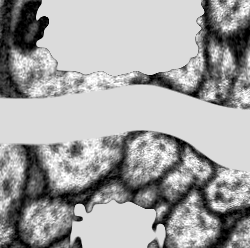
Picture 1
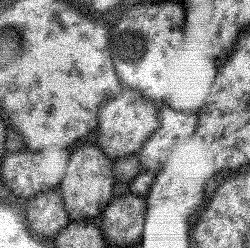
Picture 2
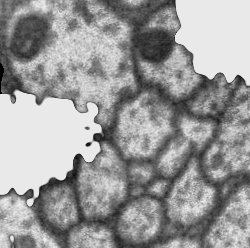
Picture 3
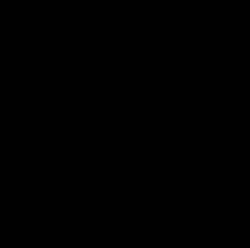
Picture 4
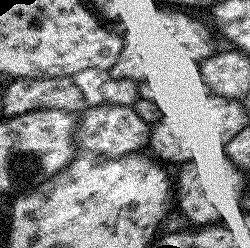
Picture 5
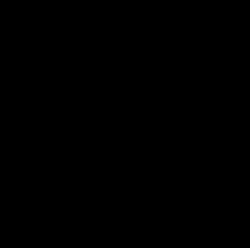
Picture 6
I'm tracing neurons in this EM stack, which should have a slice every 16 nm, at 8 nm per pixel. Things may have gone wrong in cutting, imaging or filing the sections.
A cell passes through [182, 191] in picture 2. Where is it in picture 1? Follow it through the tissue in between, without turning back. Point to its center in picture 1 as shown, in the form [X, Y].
[192, 227]

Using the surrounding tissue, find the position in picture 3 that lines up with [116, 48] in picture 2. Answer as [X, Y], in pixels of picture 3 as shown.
[140, 47]

